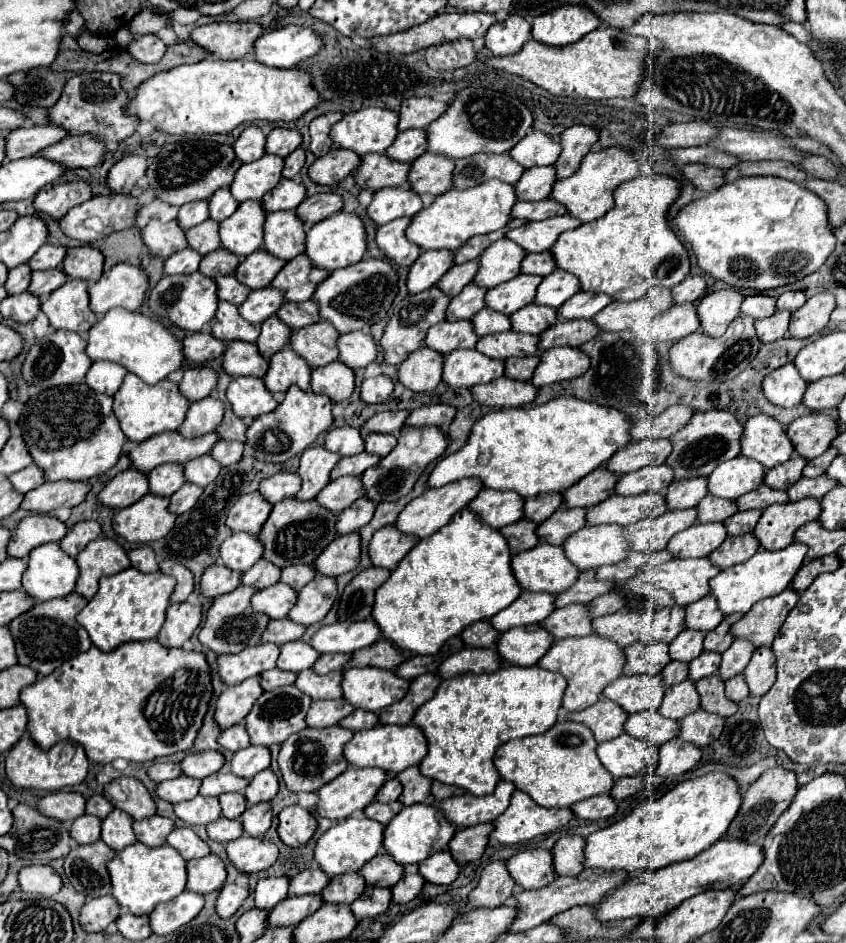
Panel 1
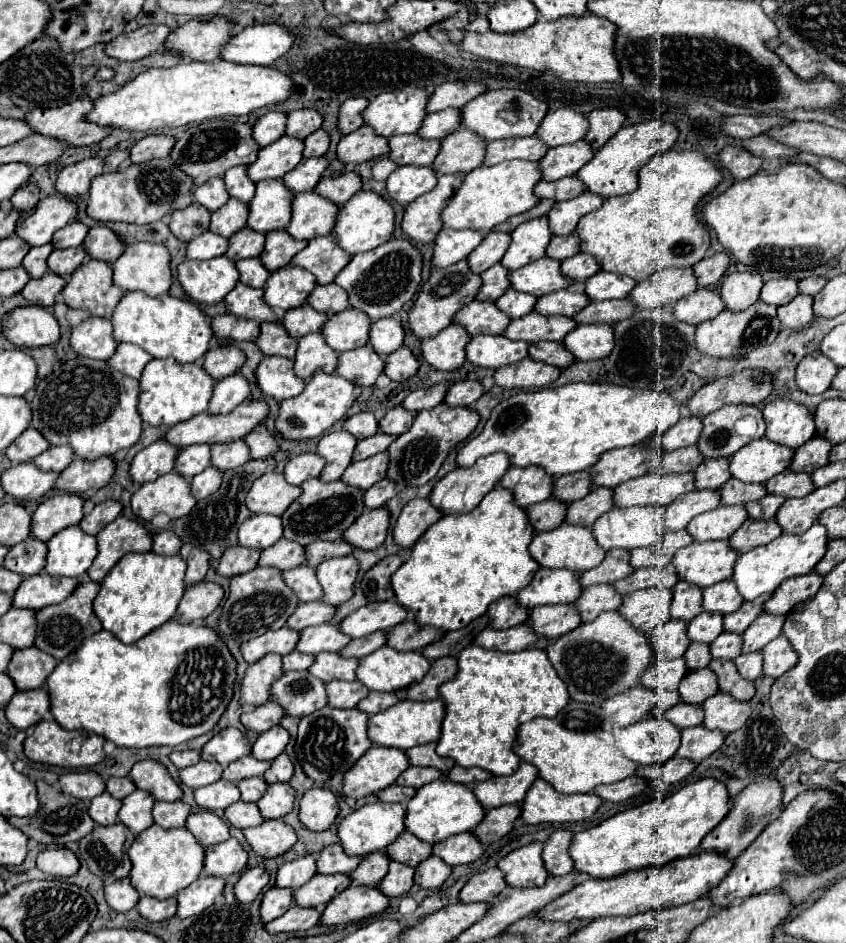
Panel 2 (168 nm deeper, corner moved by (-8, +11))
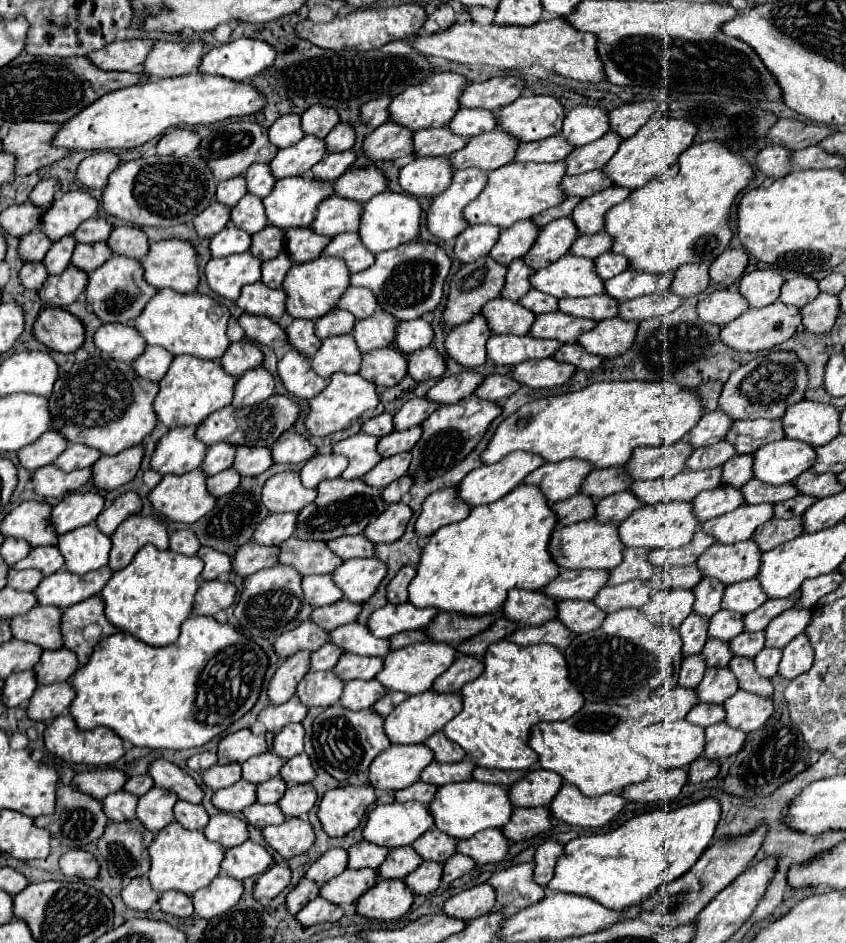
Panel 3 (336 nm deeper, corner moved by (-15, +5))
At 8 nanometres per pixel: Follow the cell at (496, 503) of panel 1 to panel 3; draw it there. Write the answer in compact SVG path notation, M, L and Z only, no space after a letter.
M567 459L563 463L543 463L539 469L531 471L523 479L523 483L539 487L547 503L557 503L573 497L589 471L591 467L587 467L587 463L579 463L579 459Z

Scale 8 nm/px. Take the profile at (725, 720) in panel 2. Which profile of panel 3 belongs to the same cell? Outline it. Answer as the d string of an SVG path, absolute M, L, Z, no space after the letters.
M741 689L733 697L729 697L723 703L723 707L725 707L725 723L745 733L759 729L773 713L771 699L763 699L759 695Z

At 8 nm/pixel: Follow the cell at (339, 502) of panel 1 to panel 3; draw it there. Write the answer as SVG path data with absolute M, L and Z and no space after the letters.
M399 453L395 457L381 459L369 473L361 477L361 481L375 489L385 489L389 483L405 475L409 463L411 463L411 453Z

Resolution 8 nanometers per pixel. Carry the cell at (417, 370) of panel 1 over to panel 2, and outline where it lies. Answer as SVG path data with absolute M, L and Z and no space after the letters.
M452 323L438 335L422 341L422 357L440 371L458 369L466 361L468 339L468 331L462 325Z

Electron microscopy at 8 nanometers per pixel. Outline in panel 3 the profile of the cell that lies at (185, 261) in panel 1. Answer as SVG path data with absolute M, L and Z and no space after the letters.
M229 223L223 231L219 231L211 239L209 253L211 253L211 259L221 259L235 253L243 253L249 249L249 245L251 245L251 235L247 235L245 231Z

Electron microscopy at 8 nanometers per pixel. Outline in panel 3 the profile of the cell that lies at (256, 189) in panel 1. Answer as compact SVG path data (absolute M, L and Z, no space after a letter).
M303 137L297 145L279 149L275 159L269 163L275 179L283 177L307 177L311 167L319 163L325 155L325 143L321 139Z

